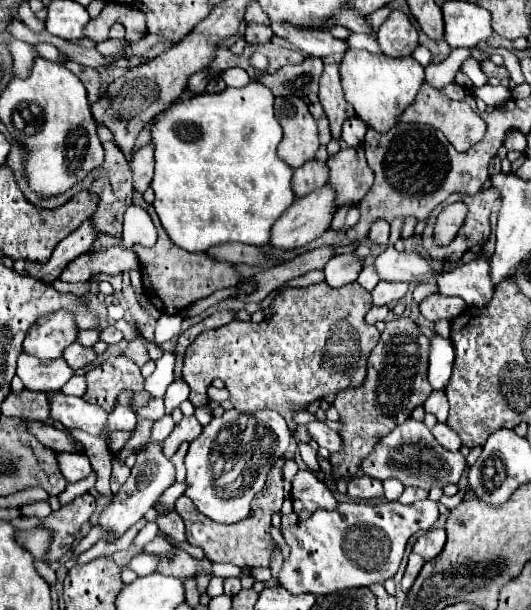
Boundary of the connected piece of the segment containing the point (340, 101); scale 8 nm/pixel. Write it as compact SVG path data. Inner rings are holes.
M325 64L323 76L319 80L319 102L321 102L321 106L329 118L333 138L339 138L343 120L351 118L355 114L353 106L343 98L339 64Z

